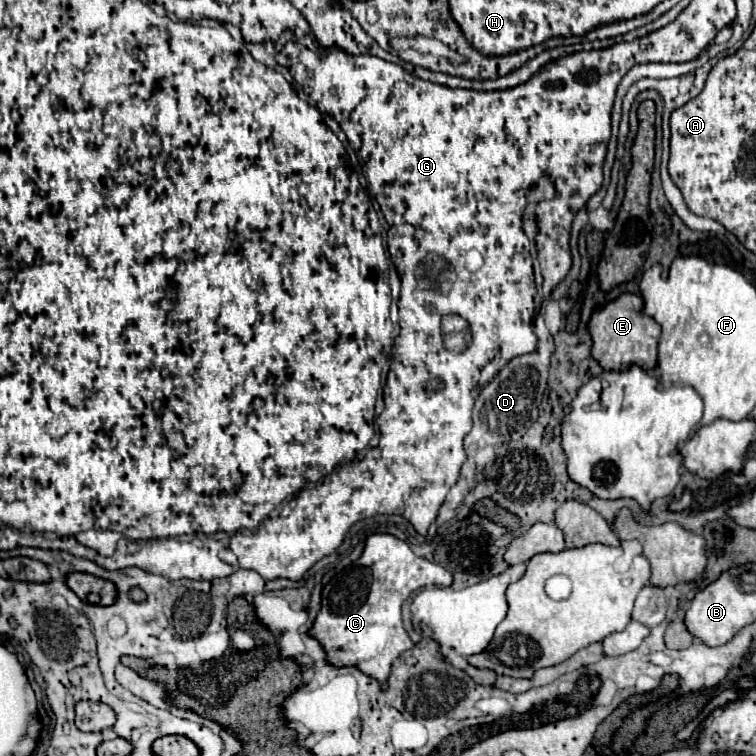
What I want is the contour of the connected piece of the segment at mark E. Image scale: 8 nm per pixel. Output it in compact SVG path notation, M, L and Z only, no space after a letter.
M620 294L616 300L608 302L606 306L602 306L600 310L596 310L588 322L588 332L592 334L592 358L604 368L604 370L626 370L630 364L636 364L644 370L654 368L656 366L656 346L658 346L658 324L648 318L642 312L642 298L636 294Z

